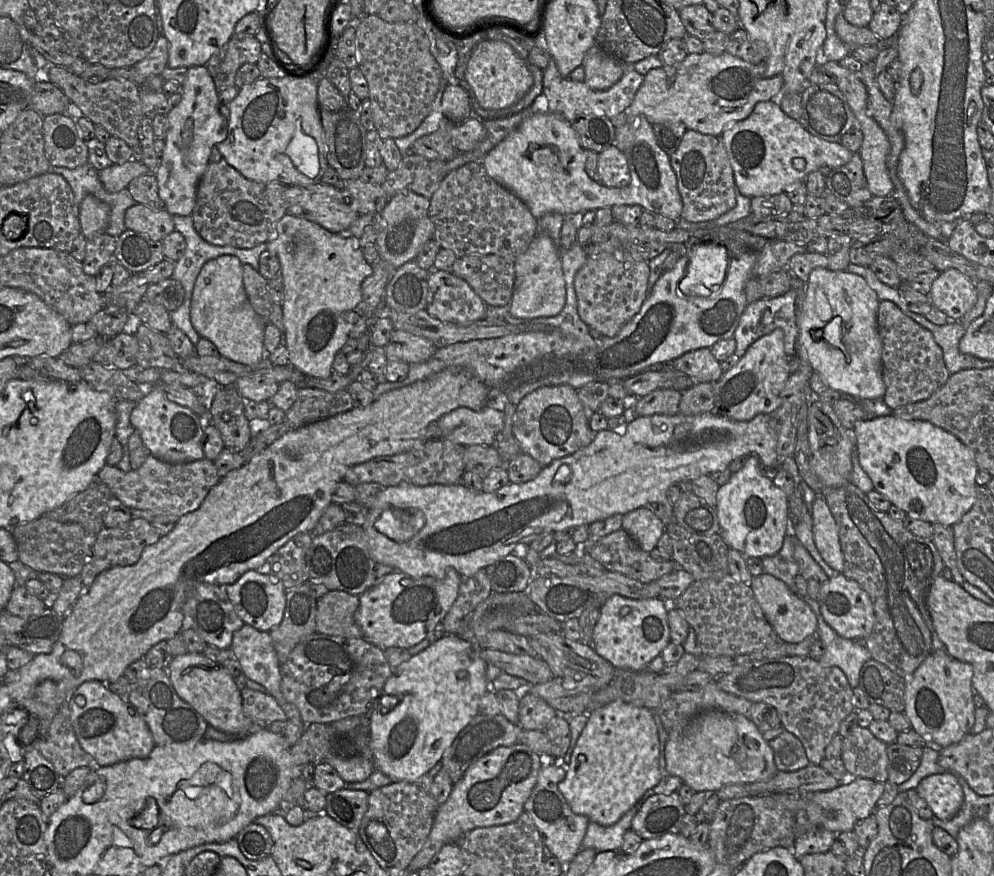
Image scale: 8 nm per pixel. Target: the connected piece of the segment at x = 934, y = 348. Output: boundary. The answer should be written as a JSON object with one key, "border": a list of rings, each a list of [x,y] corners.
{"border":[[[879,302],[877,328],[882,341],[882,377],[886,388],[883,400],[891,410],[926,400],[947,382],[950,374],[933,334],[906,316],[896,304]]]}

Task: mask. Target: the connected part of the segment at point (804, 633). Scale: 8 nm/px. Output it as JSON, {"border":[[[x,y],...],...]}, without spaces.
{"border":[[[766,573],[753,576],[750,587],[766,619],[778,638],[786,643],[799,643],[817,631],[817,618],[803,598],[797,596],[780,579]]]}

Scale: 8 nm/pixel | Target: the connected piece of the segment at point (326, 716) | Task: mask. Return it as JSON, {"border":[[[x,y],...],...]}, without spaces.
{"border":[[[314,632],[299,642],[280,665],[281,690],[300,712],[304,724],[324,723],[351,716],[369,716],[378,706],[392,668],[383,649],[364,638]]]}

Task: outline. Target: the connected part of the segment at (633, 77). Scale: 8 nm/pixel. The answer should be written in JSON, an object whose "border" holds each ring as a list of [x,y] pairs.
{"border":[[[551,58],[547,68],[543,69],[543,95],[548,102],[550,113],[557,114],[567,120],[573,121],[581,114],[605,115],[613,119],[632,103],[644,76],[635,71],[632,64],[624,64],[624,73],[621,79],[607,90],[597,91],[591,89],[584,81],[574,81],[570,77],[563,77]]]}

